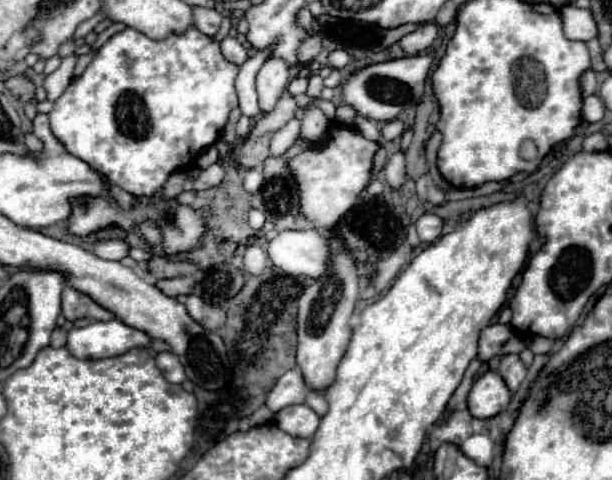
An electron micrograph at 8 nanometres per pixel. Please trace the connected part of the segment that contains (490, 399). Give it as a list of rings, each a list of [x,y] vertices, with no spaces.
[[[487,370],[473,382],[467,404],[475,418],[493,418],[509,406],[509,400],[511,390],[505,386],[505,380],[497,372]]]

